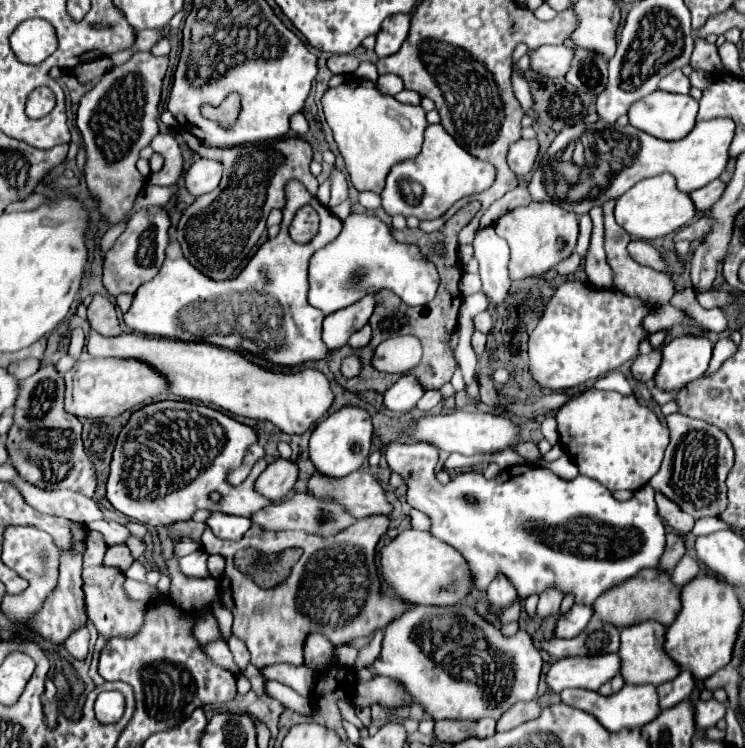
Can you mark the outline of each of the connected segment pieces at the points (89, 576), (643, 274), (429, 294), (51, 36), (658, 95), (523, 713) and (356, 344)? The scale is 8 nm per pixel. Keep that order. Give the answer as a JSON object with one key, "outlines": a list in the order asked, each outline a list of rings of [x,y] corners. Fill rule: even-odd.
{"outlines":[[[[88,538],[86,540],[86,552],[84,552],[84,570],[82,570],[82,580],[84,580],[84,602],[86,602],[86,612],[88,620],[96,626],[98,634],[102,634],[106,640],[110,638],[132,638],[140,632],[144,626],[144,616],[146,616],[146,604],[132,604],[130,600],[124,600],[124,574],[114,568],[104,568],[102,558],[106,552],[106,542],[104,538]]],[[[606,200],[602,204],[602,210],[604,210],[604,250],[606,250],[606,256],[608,256],[608,266],[612,268],[614,272],[614,288],[620,290],[622,294],[630,296],[630,298],[638,298],[646,304],[650,304],[652,308],[658,308],[664,304],[670,302],[670,299],[675,294],[674,284],[669,275],[658,272],[650,267],[642,266],[638,264],[636,260],[630,258],[626,246],[630,242],[630,234],[624,232],[624,228],[620,228],[614,220],[614,204],[616,200]]],[[[350,214],[342,222],[342,232],[310,260],[308,302],[324,314],[356,304],[380,290],[394,292],[408,306],[428,304],[438,290],[438,272],[426,252],[416,244],[396,242],[390,226],[374,214]]],[[[26,20],[10,36],[10,44],[20,62],[40,64],[58,47],[55,29],[44,20]]],[[[654,90],[652,94],[634,102],[628,110],[628,118],[634,128],[662,140],[680,140],[688,136],[696,126],[696,114],[698,114],[698,102],[690,94],[672,94],[664,90]]],[[[536,700],[532,702],[516,702],[500,720],[498,720],[498,732],[506,732],[506,730],[512,730],[536,716],[540,716],[542,708]]],[[[364,326],[362,330],[358,330],[358,332],[354,332],[352,336],[350,336],[350,348],[354,348],[354,350],[360,350],[360,348],[364,348],[364,346],[368,346],[370,344],[370,340],[372,340],[372,334],[370,334],[370,326]]]]}

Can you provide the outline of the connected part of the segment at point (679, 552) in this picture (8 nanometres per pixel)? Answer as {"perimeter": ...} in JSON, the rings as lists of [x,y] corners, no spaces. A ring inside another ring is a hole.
{"perimeter":[[[668,532],[668,542],[666,542],[666,554],[660,562],[660,568],[662,570],[672,570],[676,568],[676,564],[680,562],[680,558],[686,554],[686,538],[678,532]]]}

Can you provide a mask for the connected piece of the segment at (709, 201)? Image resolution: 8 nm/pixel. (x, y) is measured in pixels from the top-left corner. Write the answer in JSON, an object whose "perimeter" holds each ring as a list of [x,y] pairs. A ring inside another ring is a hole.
{"perimeter":[[[714,180],[712,184],[694,190],[690,196],[692,196],[692,200],[694,200],[694,204],[696,204],[698,210],[708,210],[708,208],[712,208],[722,198],[726,186],[728,184],[722,182],[722,180]]]}

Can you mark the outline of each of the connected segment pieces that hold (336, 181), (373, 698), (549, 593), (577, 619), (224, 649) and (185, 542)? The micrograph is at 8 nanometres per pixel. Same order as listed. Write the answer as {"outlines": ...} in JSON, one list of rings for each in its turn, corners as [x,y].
{"outlines":[[[[334,168],[332,170],[332,198],[330,198],[330,202],[332,202],[332,206],[338,206],[340,202],[344,202],[348,198],[350,198],[350,194],[348,194],[348,182],[346,182],[344,174]]],[[[377,675],[373,679],[356,685],[353,694],[355,706],[372,706],[372,704],[386,704],[386,706],[404,706],[412,698],[398,686],[394,680]]],[[[544,590],[538,602],[538,616],[544,620],[548,616],[558,616],[562,594],[558,590]]],[[[574,604],[564,616],[558,618],[556,636],[558,638],[574,638],[574,636],[578,636],[588,626],[592,616],[594,616],[594,608],[592,606]]],[[[214,640],[214,642],[208,642],[206,646],[202,646],[204,654],[220,668],[224,670],[230,670],[236,674],[236,666],[234,666],[234,660],[232,660],[232,652],[228,648],[228,644],[224,640]]],[[[178,538],[178,540],[174,542],[174,554],[176,554],[178,558],[182,558],[182,556],[188,556],[188,554],[196,552],[198,548],[200,548],[200,544],[198,544],[198,542],[194,542],[192,538]]]]}

